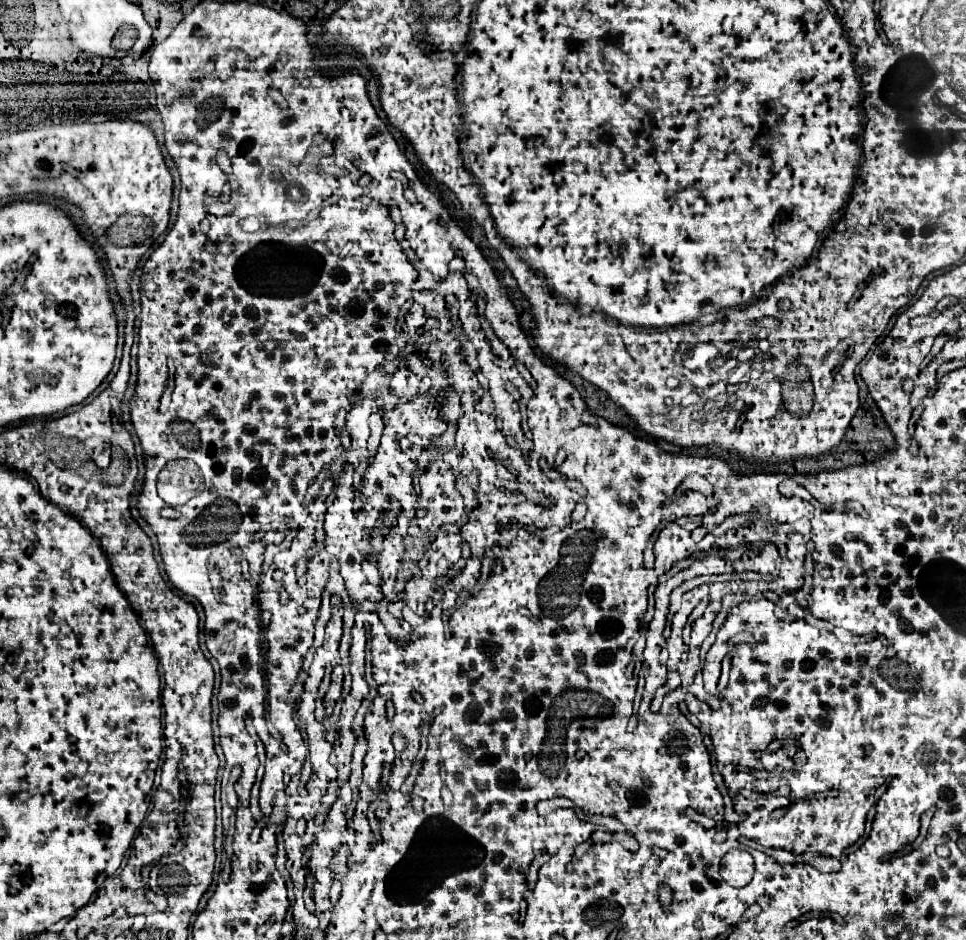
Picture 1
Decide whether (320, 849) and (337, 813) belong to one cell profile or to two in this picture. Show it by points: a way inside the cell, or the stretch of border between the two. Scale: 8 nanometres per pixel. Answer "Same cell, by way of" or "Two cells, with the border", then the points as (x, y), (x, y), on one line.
Same cell, by way of (328, 840)

